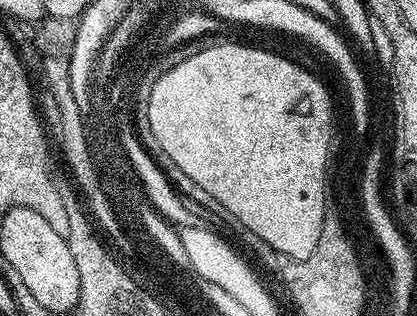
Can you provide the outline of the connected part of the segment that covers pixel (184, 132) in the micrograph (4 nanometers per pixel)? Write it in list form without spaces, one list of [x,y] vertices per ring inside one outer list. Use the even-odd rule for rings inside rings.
[[[212,45],[209,49],[200,49],[192,53],[188,58],[180,59],[174,68],[166,71],[157,82],[154,83],[153,91],[150,92],[150,99],[147,104],[150,111],[150,131],[154,131],[154,139],[158,139],[158,147],[161,153],[170,155],[198,187],[208,194],[216,193],[218,203],[234,219],[238,219],[258,239],[266,239],[271,243],[277,253],[292,258],[294,261],[306,259],[310,251],[314,251],[317,240],[322,234],[324,201],[326,194],[326,182],[328,179],[327,167],[332,145],[332,101],[328,98],[328,89],[312,73],[307,73],[300,65],[271,53],[268,49],[255,49],[252,45]]]

